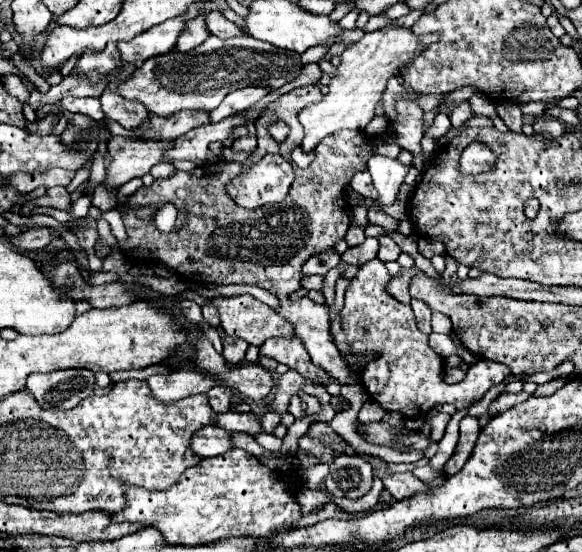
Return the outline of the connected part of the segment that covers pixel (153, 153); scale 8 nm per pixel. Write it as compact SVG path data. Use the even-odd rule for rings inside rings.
M112 137L108 141L108 153L112 155L112 165L110 169L106 169L104 185L110 189L118 189L134 177L144 177L156 163L164 159L164 149L168 149L168 145L172 145L172 141L144 141L144 139L132 139L132 137Z

